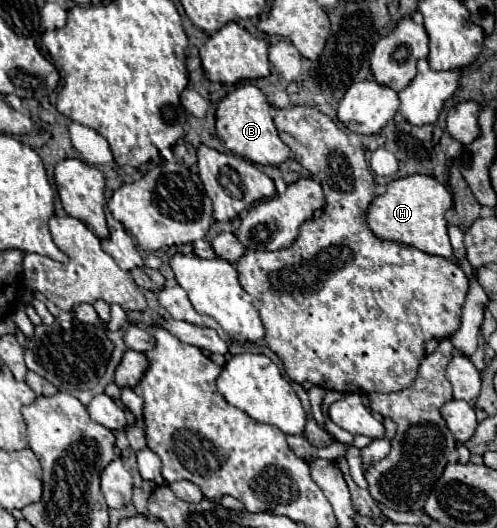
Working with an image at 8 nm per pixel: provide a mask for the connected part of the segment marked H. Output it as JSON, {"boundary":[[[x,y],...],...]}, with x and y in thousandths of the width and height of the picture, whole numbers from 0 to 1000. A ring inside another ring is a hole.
{"boundary":[[[823,331],[823,335],[807,335],[807,339],[795,339],[779,350],[779,362],[763,373],[751,377],[742,400],[738,400],[738,422],[742,422],[742,434],[767,449],[767,453],[783,453],[783,456],[807,456],[815,464],[831,464],[855,479],[867,479],[867,483],[887,483],[887,487],[899,487],[907,494],[915,494],[911,487],[911,468],[903,460],[903,449],[899,449],[899,415],[895,415],[895,403],[907,400],[915,392],[915,369],[911,369],[911,358],[895,347],[887,347],[883,339],[871,339],[871,331]]]}

